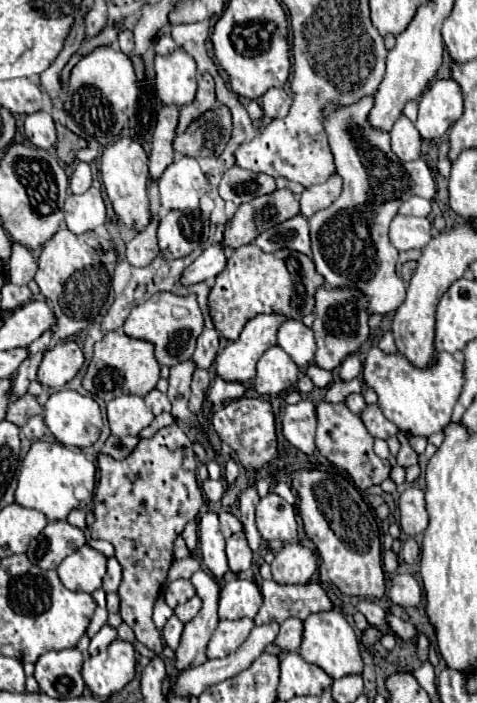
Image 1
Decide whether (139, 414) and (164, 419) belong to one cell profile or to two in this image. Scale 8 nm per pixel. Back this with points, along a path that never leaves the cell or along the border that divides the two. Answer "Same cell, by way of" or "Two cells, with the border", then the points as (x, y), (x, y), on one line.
Two cells, with the border (139, 436), (139, 433), (141, 433), (143, 429), (146, 429), (147, 427), (149, 427), (149, 425), (151, 425), (153, 419), (156, 416)

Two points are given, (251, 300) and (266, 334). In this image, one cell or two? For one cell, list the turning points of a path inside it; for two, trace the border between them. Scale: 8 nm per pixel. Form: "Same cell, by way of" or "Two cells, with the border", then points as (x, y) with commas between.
Two cells, with the border (230, 341), (237, 340), (247, 321), (261, 313), (283, 313), (289, 319)

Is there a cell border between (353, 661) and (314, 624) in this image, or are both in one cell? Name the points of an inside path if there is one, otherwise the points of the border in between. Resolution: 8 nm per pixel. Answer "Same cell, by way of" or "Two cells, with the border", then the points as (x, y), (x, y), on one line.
Same cell, by way of (352, 662), (329, 644)

